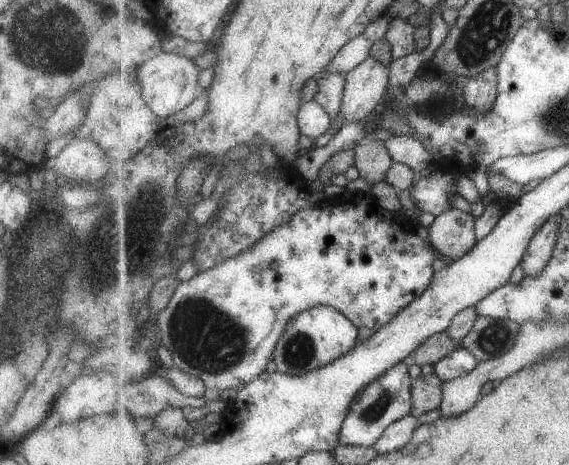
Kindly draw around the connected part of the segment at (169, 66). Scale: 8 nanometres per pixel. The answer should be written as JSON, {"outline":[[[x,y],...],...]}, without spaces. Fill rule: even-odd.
{"outline":[[[161,53],[140,68],[140,84],[144,86],[144,99],[161,119],[176,115],[198,99],[204,71],[204,68],[197,65],[196,59],[176,53]]]}

